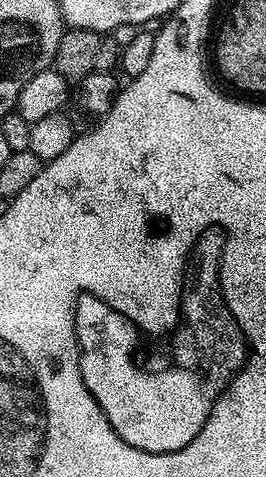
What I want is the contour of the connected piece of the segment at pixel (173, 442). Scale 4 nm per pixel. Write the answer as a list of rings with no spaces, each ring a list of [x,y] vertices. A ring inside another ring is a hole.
[[[81,291],[74,306],[74,337],[79,349],[79,379],[83,389],[94,398],[105,415],[112,430],[134,450],[149,454],[167,454],[179,451],[196,438],[207,422],[217,397],[230,386],[235,375],[242,370],[239,362],[223,362],[219,368],[209,371],[204,387],[196,382],[197,374],[190,368],[166,368],[163,370],[143,370],[132,360],[132,354],[140,340],[137,327],[111,305],[95,294]]]

